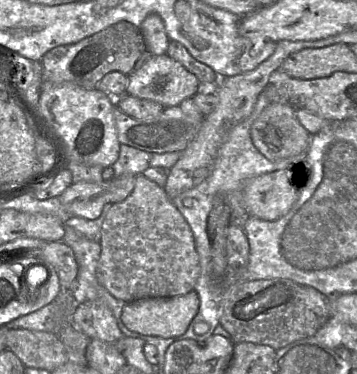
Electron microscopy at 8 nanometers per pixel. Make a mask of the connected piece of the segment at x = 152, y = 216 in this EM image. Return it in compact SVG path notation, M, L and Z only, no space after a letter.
M143 174L136 175L135 188L125 200L112 204L102 224L100 243L97 279L115 298L128 303L144 298L171 298L194 290L200 262L193 233L164 188Z

